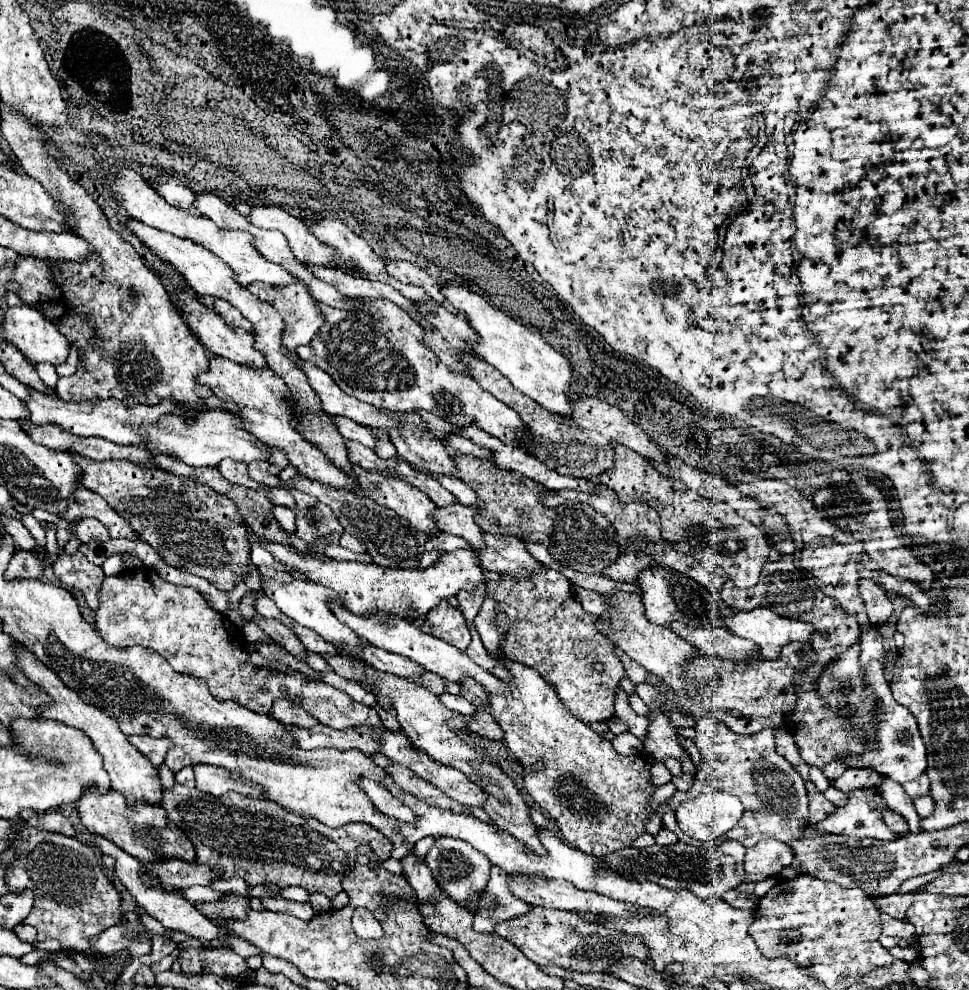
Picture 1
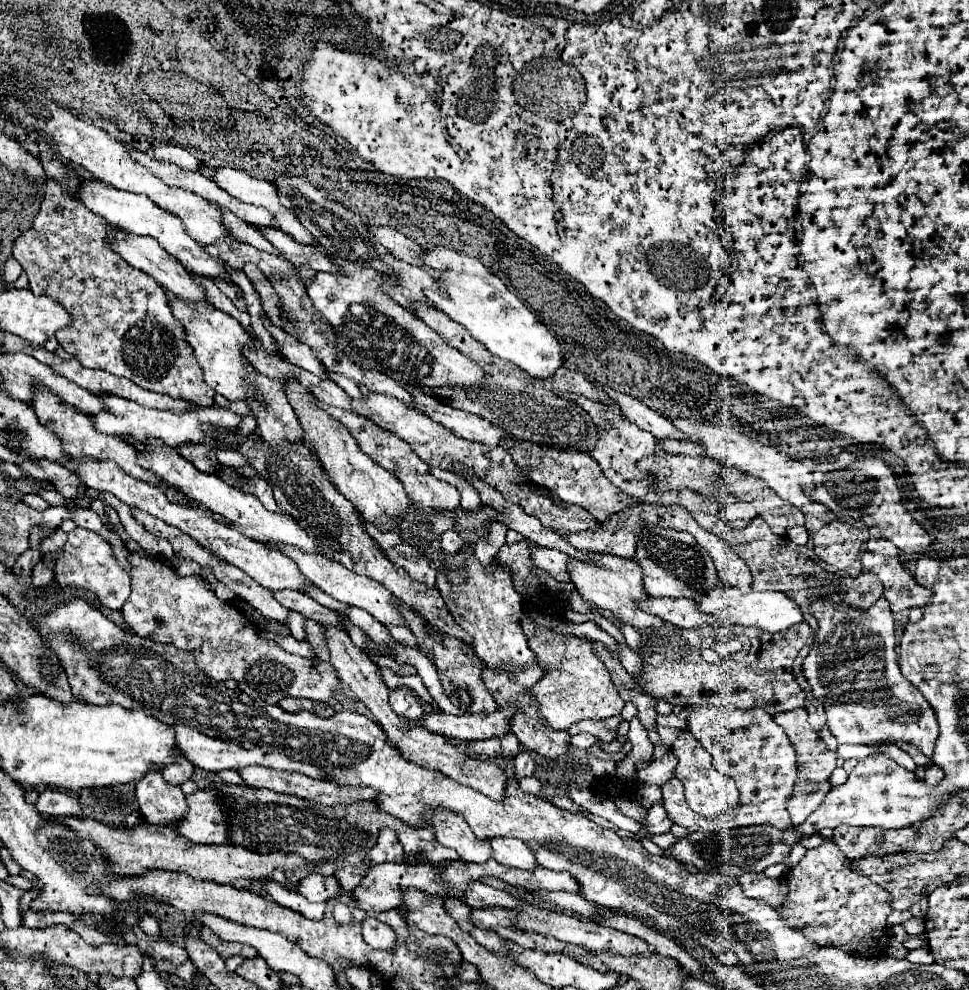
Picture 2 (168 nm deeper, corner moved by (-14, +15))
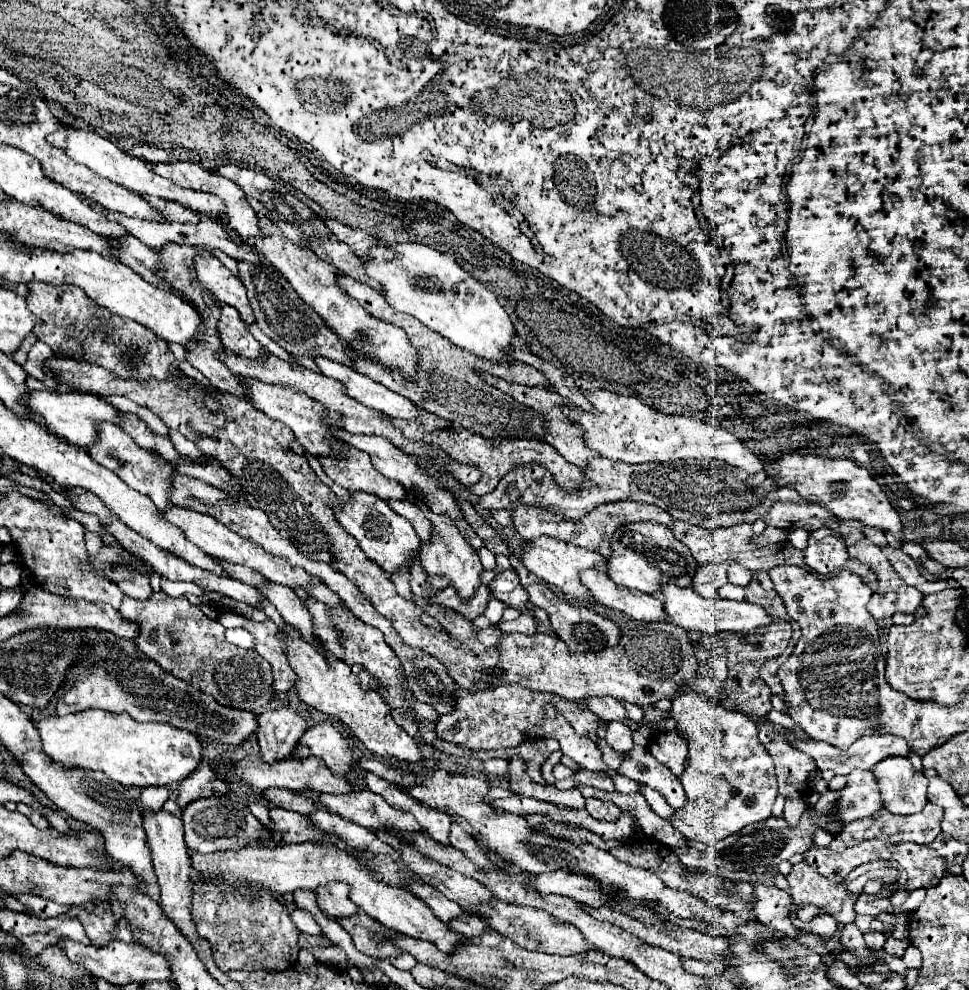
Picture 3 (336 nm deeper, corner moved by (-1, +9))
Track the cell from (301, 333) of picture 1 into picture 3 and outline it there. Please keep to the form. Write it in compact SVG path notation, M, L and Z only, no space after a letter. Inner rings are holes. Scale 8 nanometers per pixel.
M201 253L195 259L197 279L221 301L231 307L235 307L241 313L241 319L251 325L253 323L253 311L247 299L245 285L237 275L233 275L217 257L211 253Z

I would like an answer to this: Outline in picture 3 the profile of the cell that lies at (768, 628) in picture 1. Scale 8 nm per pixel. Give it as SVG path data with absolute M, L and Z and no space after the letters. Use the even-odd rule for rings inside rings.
M665 583L665 587L661 587L663 593L663 603L665 603L665 611L669 615L671 623L677 623L683 629L689 631L703 631L703 633L755 633L767 625L773 623L773 617L755 603L749 601L727 601L727 599L705 599L701 597L697 591L693 591L691 587L677 587L673 583Z

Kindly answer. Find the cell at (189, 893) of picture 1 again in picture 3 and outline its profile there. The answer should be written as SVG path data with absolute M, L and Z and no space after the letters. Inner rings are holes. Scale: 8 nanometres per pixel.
M293 909L293 911L289 911L289 917L293 919L293 923L295 923L295 927L299 931L309 933L309 935L321 935L319 925L317 925L317 921L313 919L313 915L309 911L305 911L305 909Z

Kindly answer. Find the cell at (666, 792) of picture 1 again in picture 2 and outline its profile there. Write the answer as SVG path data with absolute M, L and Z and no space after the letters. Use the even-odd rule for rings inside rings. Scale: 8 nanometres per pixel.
M656 803L646 819L642 821L642 831L636 835L636 839L644 839L644 837L654 837L654 835L660 835L660 833L668 833L672 827L672 821L668 821L668 815L664 811L664 805L662 803Z

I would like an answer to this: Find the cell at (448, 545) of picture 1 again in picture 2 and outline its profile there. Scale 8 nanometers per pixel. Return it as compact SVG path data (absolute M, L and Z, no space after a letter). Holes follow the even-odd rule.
M432 467L430 469L438 479L444 479L444 481L448 483L452 483L452 485L456 485L458 487L458 491L460 491L460 495L462 495L462 507L466 509L466 511L478 511L480 507L482 507L482 503L480 503L480 497L478 497L478 493L464 481L464 479L460 479L460 477L456 477L454 473L446 473L444 469L440 469L440 467Z

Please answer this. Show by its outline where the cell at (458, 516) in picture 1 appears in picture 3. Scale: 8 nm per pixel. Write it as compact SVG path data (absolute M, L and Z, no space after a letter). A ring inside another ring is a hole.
M359 449L349 451L349 459L333 459L333 457L319 457L323 471L341 487L349 491L367 491L375 493L385 501L397 501L407 497L407 489L395 481L381 475L369 455Z

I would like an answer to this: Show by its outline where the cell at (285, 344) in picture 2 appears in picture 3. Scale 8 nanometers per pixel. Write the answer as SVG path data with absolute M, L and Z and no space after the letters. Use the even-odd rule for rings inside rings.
M221 305L221 319L217 323L217 331L223 345L229 351L237 355L245 355L249 359L269 357L269 351L257 339L253 339L253 335L247 331L247 325L241 321L241 315L239 311L235 311L235 307Z

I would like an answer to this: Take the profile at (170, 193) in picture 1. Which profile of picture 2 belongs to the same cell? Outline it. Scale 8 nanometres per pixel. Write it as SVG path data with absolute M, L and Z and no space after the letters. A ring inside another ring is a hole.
M158 145L158 147L152 147L150 153L152 153L152 157L172 161L172 163L176 163L182 169L198 171L198 159L192 153L188 153L184 147L178 147L178 145Z

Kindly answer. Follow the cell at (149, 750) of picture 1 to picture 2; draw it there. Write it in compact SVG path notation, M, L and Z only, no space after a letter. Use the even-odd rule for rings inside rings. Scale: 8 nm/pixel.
M178 725L176 729L176 743L178 743L178 749L186 755L186 759L204 769L204 771L212 771L212 773L218 773L218 771L224 771L224 769L234 769L234 771L240 771L244 767L250 767L250 765L260 765L260 767L268 767L268 769L276 769L276 771L296 771L296 773L302 773L306 777L312 777L312 779L326 779L326 771L324 769L318 769L316 765L310 765L310 763L304 763L304 761L290 761L290 757L286 757L284 753L264 753L262 749L254 747L254 749L242 749L238 745L228 745L226 741L220 741L220 739L212 739L192 727L186 727L186 725Z

